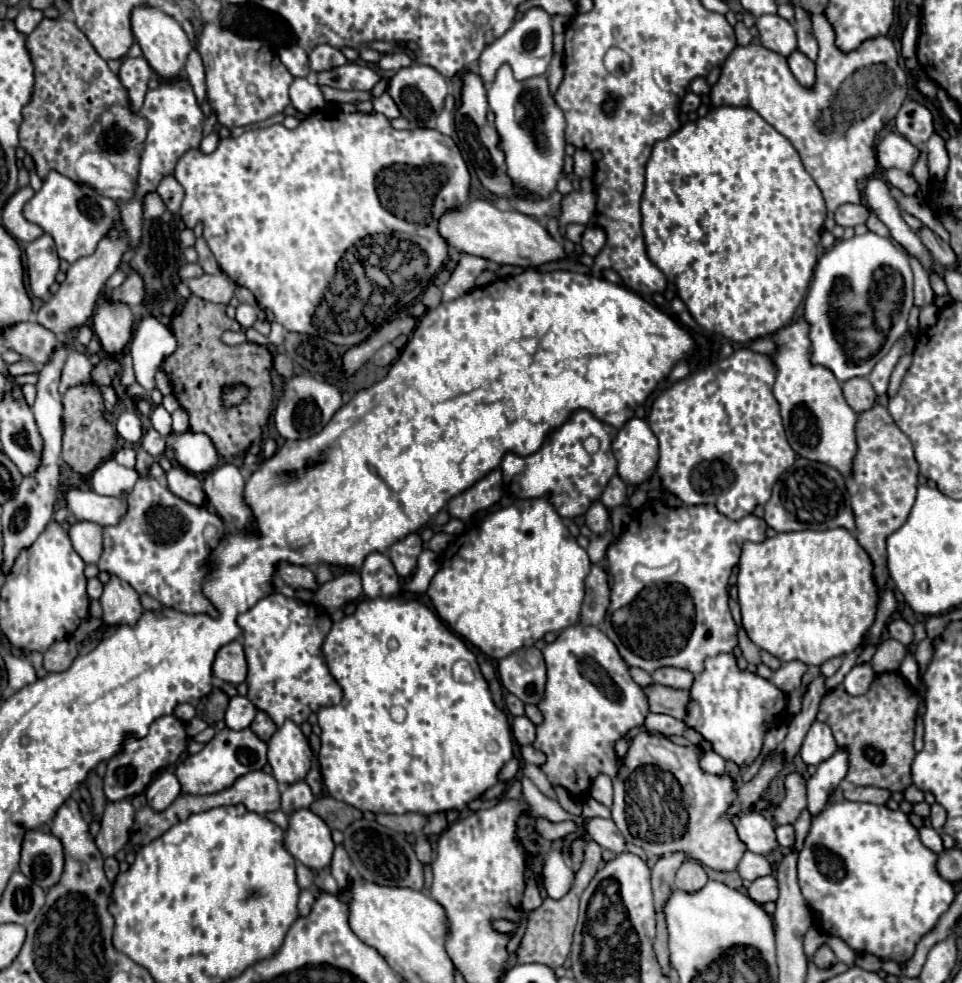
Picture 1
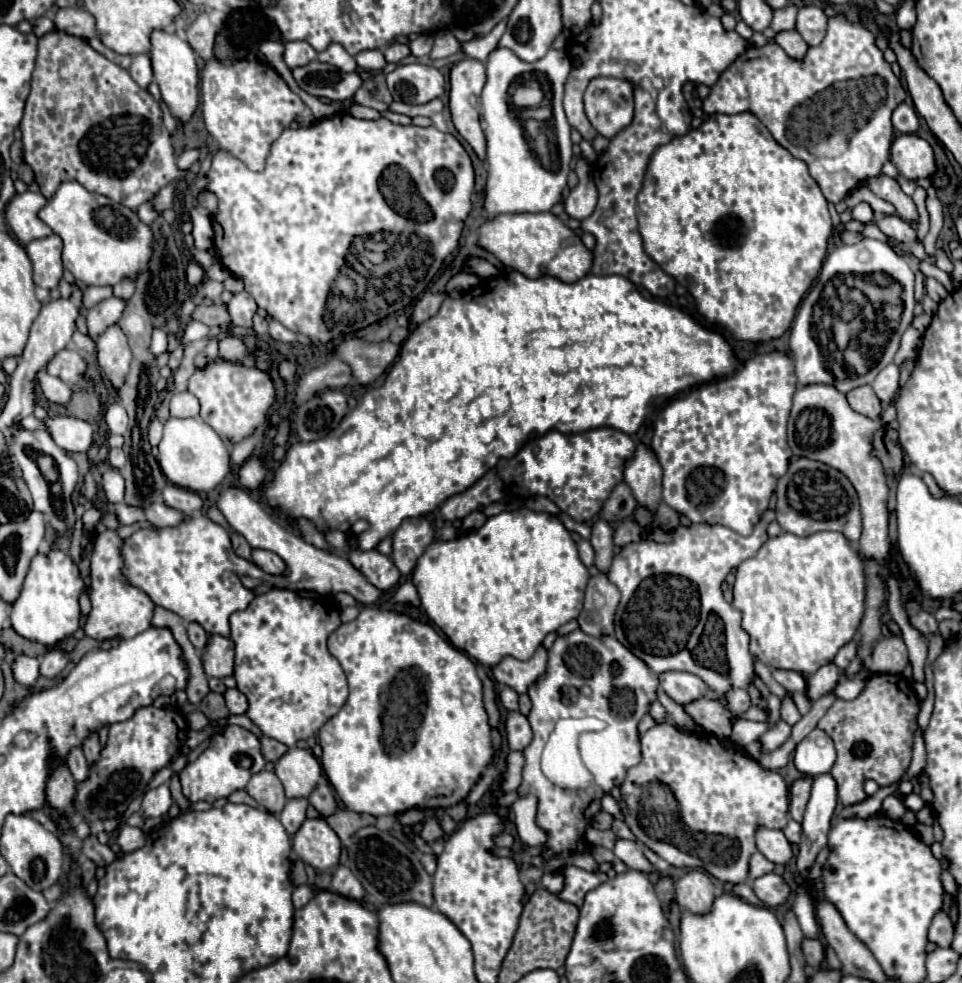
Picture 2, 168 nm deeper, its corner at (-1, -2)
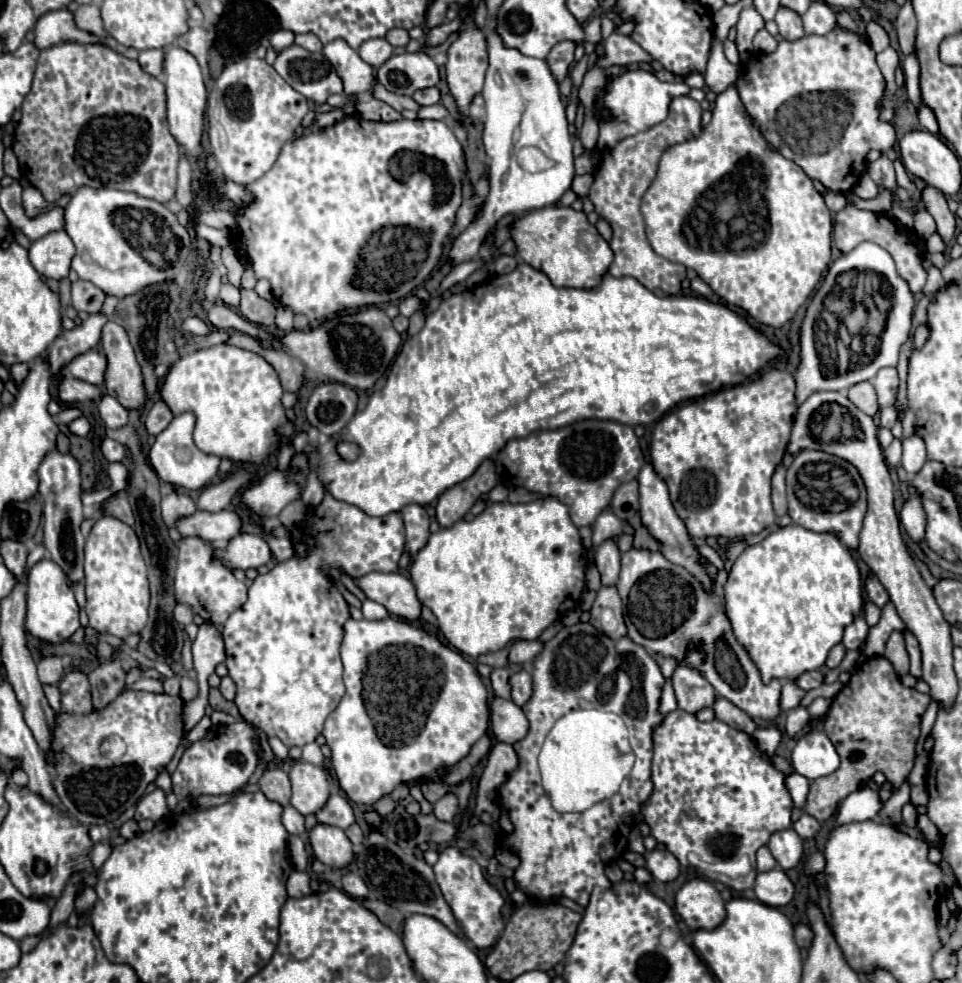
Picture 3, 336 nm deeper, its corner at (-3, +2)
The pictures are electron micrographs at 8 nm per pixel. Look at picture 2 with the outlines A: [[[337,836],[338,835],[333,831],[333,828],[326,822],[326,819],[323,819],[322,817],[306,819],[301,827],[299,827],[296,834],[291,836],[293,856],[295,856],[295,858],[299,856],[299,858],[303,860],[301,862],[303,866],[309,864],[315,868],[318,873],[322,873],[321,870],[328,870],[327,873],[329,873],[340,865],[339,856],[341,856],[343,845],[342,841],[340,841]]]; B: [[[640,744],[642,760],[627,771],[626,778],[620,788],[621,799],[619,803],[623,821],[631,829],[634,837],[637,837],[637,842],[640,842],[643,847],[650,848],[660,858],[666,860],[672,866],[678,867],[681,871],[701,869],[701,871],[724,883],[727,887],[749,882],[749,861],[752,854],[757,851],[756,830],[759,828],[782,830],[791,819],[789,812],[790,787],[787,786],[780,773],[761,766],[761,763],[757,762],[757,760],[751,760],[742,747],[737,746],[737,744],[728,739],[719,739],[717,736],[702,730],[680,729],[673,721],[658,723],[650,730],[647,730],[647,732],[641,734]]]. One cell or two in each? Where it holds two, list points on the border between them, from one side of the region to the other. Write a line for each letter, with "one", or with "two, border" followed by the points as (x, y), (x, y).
A: one
B: one

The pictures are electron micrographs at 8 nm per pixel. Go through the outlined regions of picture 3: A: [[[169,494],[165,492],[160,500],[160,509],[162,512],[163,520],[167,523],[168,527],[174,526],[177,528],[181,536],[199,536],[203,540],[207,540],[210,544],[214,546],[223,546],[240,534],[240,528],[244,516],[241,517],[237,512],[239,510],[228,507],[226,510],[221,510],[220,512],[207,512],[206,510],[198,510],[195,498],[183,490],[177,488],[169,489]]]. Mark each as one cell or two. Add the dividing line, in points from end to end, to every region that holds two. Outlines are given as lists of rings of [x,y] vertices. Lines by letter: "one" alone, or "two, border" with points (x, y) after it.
A: two, border (197, 510), (189, 515), (179, 517), (173, 525)

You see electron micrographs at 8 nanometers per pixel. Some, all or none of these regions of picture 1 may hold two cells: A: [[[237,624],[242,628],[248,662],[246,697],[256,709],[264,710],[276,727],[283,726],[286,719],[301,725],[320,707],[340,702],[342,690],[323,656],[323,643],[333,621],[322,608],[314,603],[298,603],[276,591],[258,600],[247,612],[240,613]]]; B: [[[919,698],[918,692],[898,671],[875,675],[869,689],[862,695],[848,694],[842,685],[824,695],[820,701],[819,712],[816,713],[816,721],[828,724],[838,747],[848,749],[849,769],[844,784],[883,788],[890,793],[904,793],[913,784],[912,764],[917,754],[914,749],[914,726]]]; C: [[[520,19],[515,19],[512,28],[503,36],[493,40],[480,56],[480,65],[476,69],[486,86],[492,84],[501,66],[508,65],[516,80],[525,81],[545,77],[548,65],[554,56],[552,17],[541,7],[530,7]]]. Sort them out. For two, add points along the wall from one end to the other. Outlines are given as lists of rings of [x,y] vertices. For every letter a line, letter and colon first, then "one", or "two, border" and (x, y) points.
A: one
B: one
C: one

